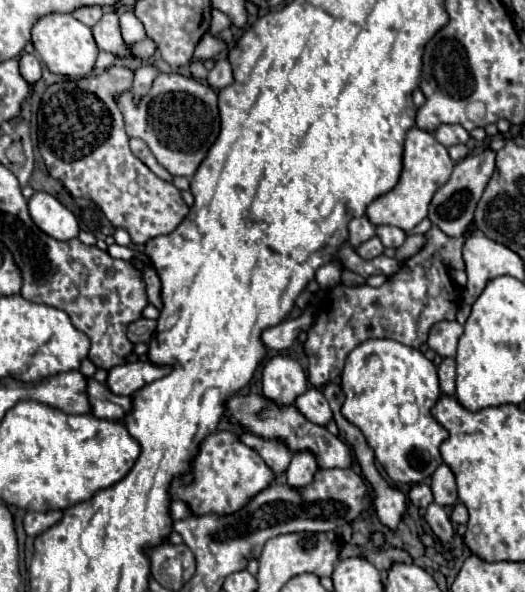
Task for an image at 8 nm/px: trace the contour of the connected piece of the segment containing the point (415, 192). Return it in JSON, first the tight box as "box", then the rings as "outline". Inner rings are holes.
{"box":[367,128,453,232],"outline":[[[411,128],[407,132],[405,138],[405,148],[403,148],[403,170],[401,170],[401,178],[397,182],[397,186],[379,196],[377,200],[373,200],[367,206],[367,218],[375,224],[375,226],[383,226],[383,224],[391,224],[397,226],[405,232],[413,230],[425,216],[427,216],[427,208],[431,204],[431,198],[435,194],[435,190],[439,188],[441,182],[447,182],[453,170],[453,160],[447,154],[447,148],[443,144],[439,144],[433,134],[421,130],[421,128]]]}

